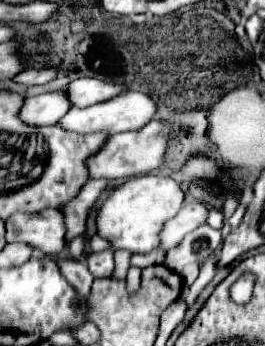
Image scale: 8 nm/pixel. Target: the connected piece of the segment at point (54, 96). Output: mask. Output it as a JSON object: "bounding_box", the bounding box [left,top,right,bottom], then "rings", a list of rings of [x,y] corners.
{"bounding_box":[21,90,73,126],"rings":[[[65,90],[45,92],[25,100],[21,118],[31,126],[49,126],[49,124],[57,124],[63,118],[63,114],[69,112],[71,106],[73,104],[67,98]]]}

